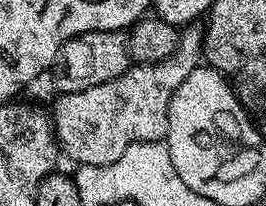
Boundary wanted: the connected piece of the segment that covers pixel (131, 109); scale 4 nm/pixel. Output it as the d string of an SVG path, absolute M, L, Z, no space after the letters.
M188 26L179 33L174 54L156 64L133 63L118 78L102 82L102 86L90 86L90 90L78 90L57 95L56 105L50 108L50 119L61 153L76 160L77 165L106 166L118 162L126 154L126 146L138 142L163 141L168 134L168 107L174 98L174 90L186 82L186 78L201 63L204 38L199 27Z

